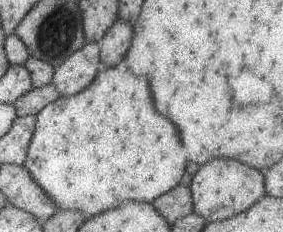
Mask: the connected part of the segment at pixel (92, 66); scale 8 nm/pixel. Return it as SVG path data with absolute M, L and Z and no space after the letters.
M98 42L86 44L54 68L52 83L61 96L75 95L85 89L102 68Z

